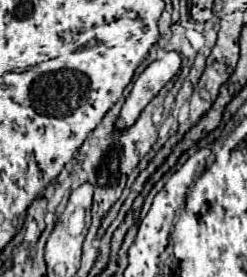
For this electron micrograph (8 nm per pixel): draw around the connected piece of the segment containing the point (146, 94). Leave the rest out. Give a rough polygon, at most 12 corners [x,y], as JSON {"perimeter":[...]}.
{"perimeter":[[164,53],[134,81],[114,125],[130,129],[144,107],[180,71],[180,55]]}

